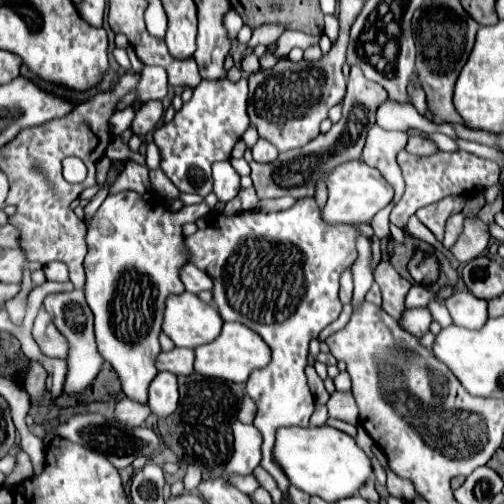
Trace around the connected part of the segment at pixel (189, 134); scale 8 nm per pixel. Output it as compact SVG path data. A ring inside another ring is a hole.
M202 79L194 89L192 99L174 115L174 119L154 131L154 143L160 149L160 169L182 191L208 195L212 191L212 163L230 159L232 147L248 129L248 79L238 83L228 79Z

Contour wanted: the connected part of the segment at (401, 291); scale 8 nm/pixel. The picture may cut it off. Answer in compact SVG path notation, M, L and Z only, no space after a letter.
M388 261L378 263L378 267L374 269L374 279L382 289L382 309L394 319L400 319L402 311L406 309L404 297L412 285L404 277L400 277Z

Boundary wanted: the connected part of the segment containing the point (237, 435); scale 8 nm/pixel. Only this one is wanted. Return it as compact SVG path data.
M238 419L232 423L232 435L234 435L234 453L224 469L224 477L238 473L238 475L250 475L254 467L260 463L260 445L262 435L254 425L244 425Z

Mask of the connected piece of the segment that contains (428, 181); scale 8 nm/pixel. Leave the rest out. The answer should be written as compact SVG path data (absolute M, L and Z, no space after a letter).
M400 151L396 161L402 169L406 189L404 189L402 199L392 209L390 221L402 229L406 227L406 221L420 207L426 207L430 201L440 201L446 195L470 195L474 191L474 187L489 188L496 185L498 177L500 177L500 167L494 161L478 159L476 155L466 153L466 151L456 151L456 153L442 153L440 151L428 159L418 159L414 155L408 155L406 151Z

